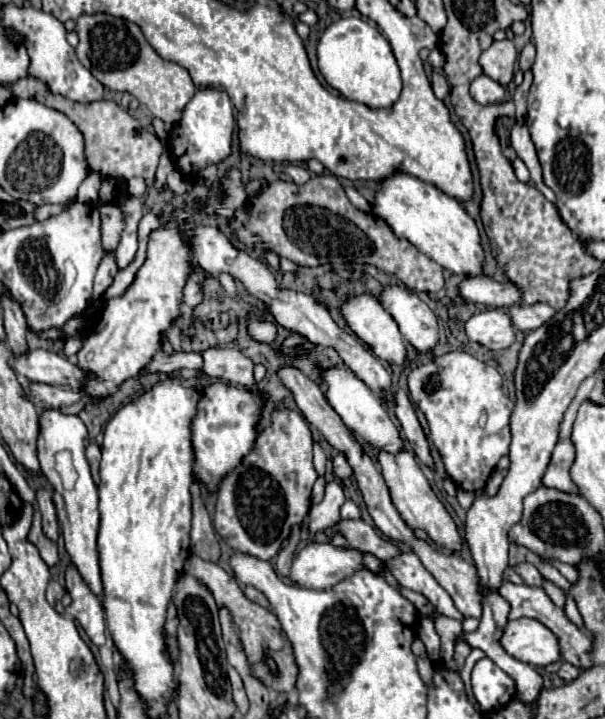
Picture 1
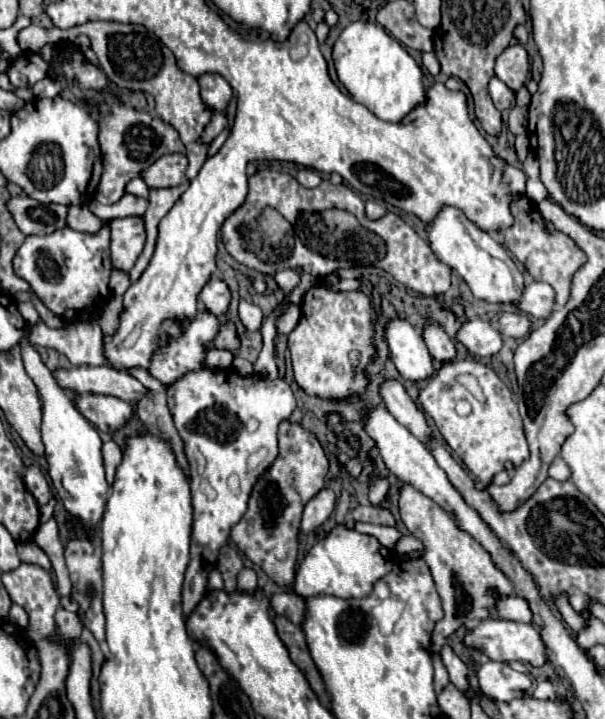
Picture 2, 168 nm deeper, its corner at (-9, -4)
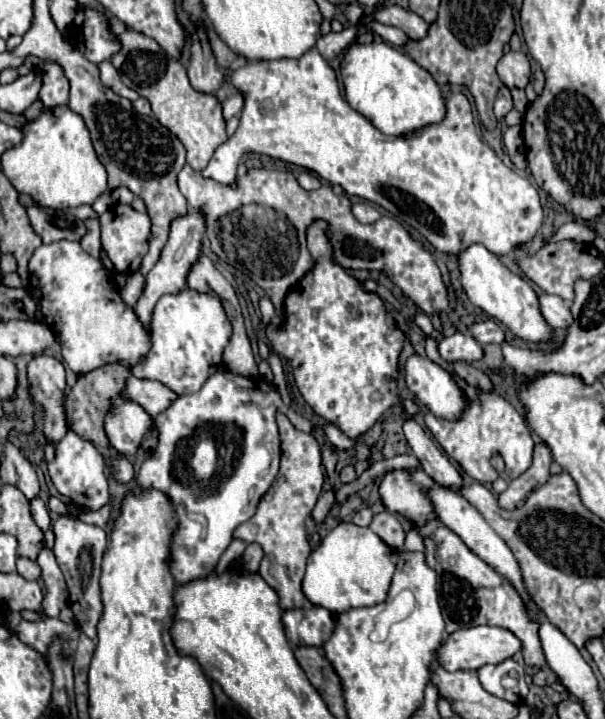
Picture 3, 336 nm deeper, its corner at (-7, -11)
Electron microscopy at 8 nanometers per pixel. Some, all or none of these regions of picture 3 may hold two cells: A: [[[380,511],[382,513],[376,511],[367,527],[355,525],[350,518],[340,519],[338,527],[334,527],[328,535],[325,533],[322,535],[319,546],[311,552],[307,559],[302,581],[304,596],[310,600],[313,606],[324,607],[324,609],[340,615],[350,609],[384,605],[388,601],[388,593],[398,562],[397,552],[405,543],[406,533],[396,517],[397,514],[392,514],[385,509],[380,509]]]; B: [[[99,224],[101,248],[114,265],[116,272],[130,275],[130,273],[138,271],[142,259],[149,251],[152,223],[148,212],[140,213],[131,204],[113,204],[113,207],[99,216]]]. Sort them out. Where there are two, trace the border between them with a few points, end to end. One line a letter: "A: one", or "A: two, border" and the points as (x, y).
A: two, border (368, 526), (383, 540), (397, 551)
B: one

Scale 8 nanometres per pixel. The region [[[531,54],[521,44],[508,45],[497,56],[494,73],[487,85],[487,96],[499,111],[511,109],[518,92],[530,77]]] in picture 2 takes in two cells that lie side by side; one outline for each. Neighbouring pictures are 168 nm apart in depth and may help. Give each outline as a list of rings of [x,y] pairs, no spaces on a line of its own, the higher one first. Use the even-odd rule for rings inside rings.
[[[514,44],[508,45],[496,58],[495,75],[514,93],[518,92],[530,77],[530,56],[525,46]]]
[[[496,75],[490,79],[487,85],[487,96],[492,100],[495,108],[499,111],[511,109],[515,103],[514,91],[510,90]]]

